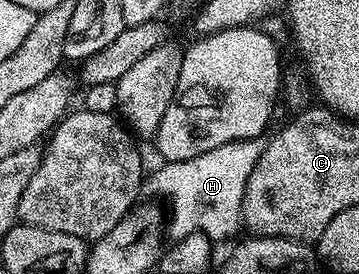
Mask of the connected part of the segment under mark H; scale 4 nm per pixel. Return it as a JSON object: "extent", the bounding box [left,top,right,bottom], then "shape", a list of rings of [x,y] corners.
{"extent":[146,136,267,243],"shape":[[[267,136],[255,137],[222,143],[222,147],[214,147],[214,151],[206,151],[194,159],[161,164],[161,169],[152,178],[147,178],[146,189],[168,200],[167,232],[176,239],[201,233],[213,243],[241,232],[246,183],[250,171],[254,171],[254,163],[262,159],[262,151],[267,145]]]}

